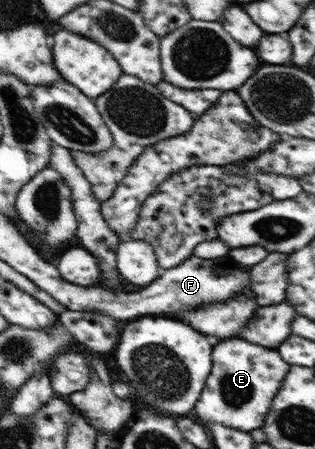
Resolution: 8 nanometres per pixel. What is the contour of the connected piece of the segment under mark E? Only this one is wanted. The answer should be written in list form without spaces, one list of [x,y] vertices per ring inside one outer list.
[[[234,337],[222,339],[213,346],[212,368],[194,414],[204,422],[224,424],[239,431],[260,429],[290,367],[276,349]]]

